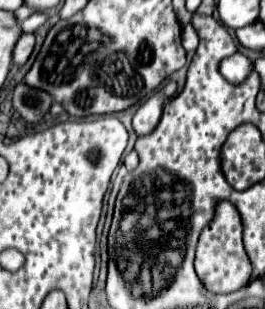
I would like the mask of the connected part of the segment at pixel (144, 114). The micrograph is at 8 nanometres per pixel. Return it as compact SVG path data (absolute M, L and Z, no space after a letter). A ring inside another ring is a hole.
M157 92L153 94L133 116L133 130L137 136L145 136L157 128L157 122L161 120L163 114L163 104L165 104L165 94Z

